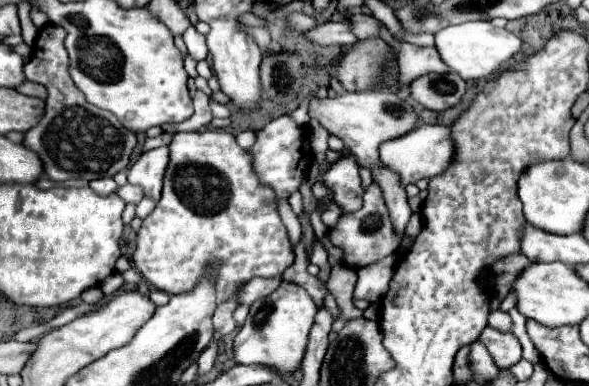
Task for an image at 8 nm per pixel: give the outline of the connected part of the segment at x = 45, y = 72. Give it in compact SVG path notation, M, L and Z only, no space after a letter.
M43 25L37 33L31 59L23 65L23 73L29 81L41 83L47 89L47 111L37 127L25 133L25 145L33 149L43 165L45 173L53 181L67 179L101 179L113 177L129 163L131 151L137 145L135 133L125 129L111 113L85 101L83 93L69 77L69 55L63 45L65 29L59 25Z

